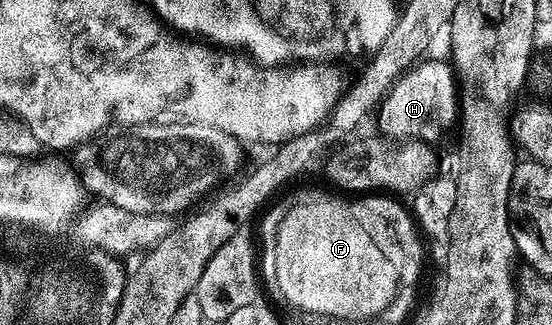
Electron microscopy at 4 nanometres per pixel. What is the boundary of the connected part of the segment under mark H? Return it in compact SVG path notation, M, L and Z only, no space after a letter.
M422 60L412 70L401 75L381 101L375 119L377 118L378 128L382 130L380 133L386 139L416 140L433 144L436 143L437 134L448 128L449 114L457 110L458 79L455 77L454 67L448 61L429 61Z

